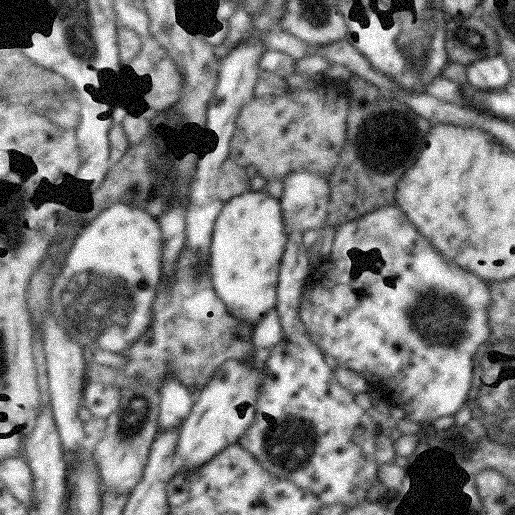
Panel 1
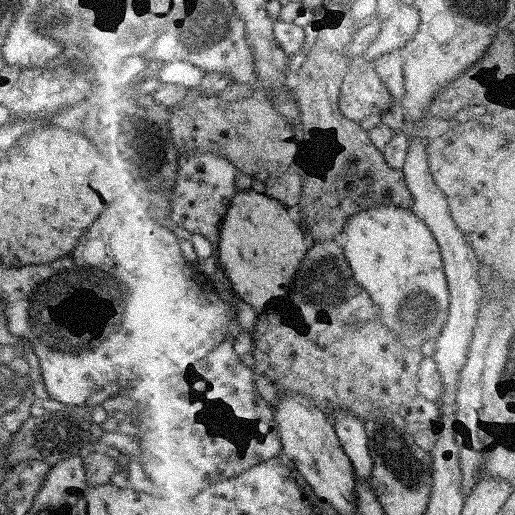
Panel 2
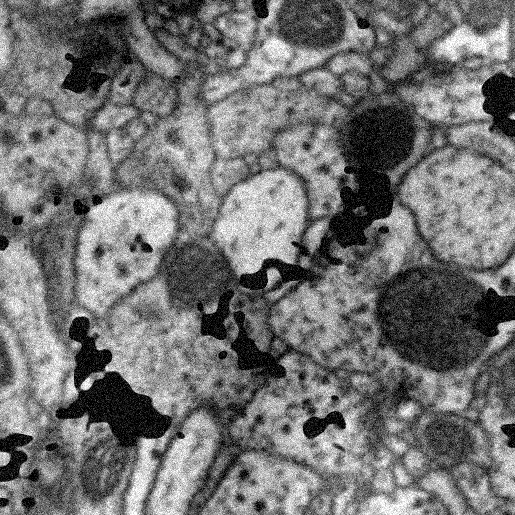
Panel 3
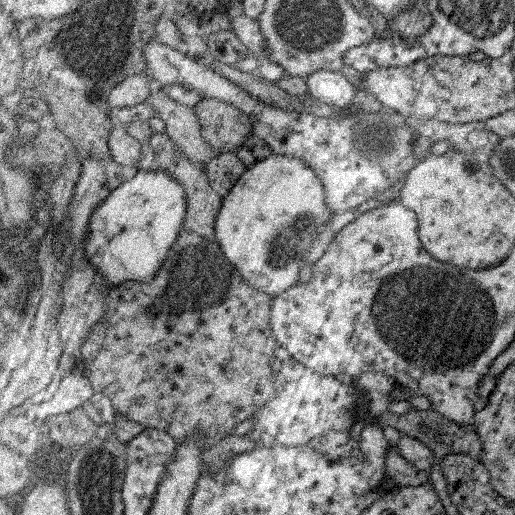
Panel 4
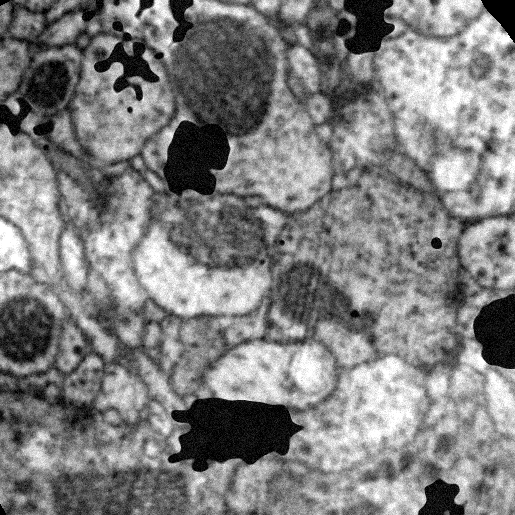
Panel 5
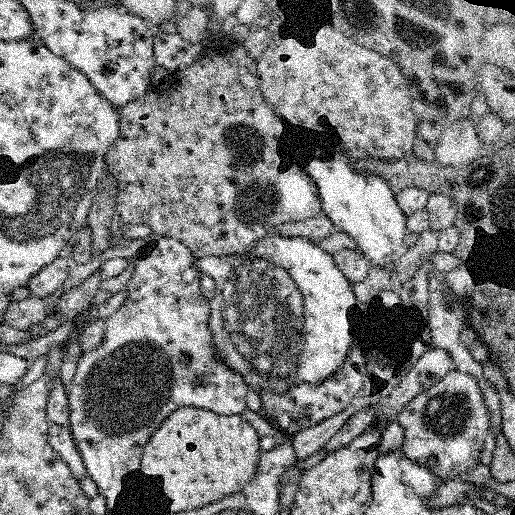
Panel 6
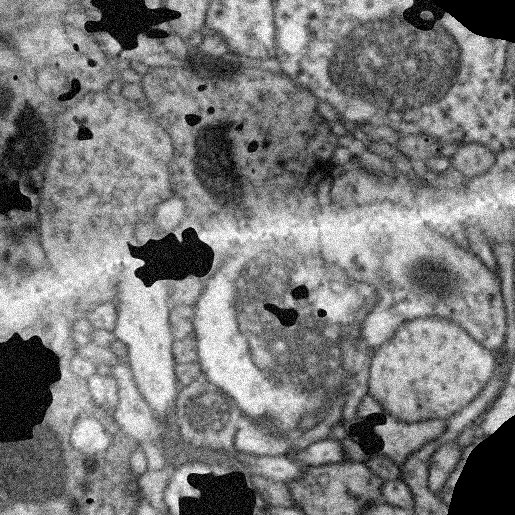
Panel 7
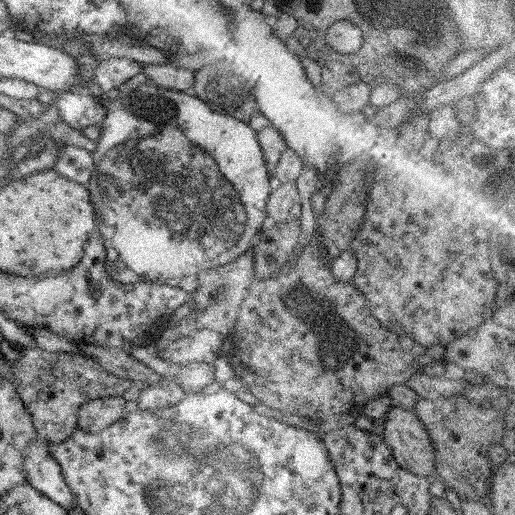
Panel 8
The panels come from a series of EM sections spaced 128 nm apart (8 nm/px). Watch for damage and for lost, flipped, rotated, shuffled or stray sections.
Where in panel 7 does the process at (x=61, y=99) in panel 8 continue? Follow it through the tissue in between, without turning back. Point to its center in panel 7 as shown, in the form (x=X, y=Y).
(x=331, y=450)

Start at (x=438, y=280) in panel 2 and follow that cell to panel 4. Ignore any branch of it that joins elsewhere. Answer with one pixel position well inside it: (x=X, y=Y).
(x=132, y=235)

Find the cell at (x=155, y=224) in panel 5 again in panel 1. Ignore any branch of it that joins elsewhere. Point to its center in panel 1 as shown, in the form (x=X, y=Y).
(x=250, y=238)

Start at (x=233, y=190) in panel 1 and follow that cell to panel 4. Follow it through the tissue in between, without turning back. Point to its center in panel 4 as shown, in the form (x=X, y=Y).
(x=225, y=171)

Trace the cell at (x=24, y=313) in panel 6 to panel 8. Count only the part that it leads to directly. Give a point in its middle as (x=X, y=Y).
(x=98, y=414)

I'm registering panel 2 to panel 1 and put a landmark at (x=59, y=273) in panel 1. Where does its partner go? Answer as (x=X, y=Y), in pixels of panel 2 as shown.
(x=456, y=282)

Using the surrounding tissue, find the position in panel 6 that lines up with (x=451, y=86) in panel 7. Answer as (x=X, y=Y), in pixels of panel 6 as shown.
(x=5, y=248)

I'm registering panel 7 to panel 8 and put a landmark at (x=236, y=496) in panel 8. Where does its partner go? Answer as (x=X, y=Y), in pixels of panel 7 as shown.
(x=373, y=35)

